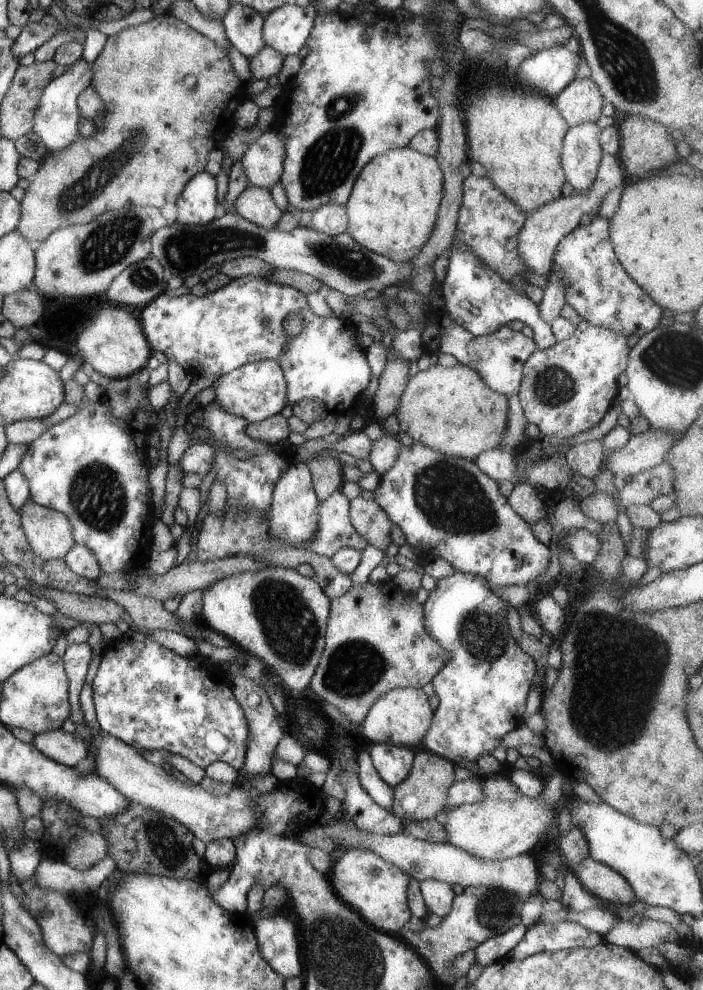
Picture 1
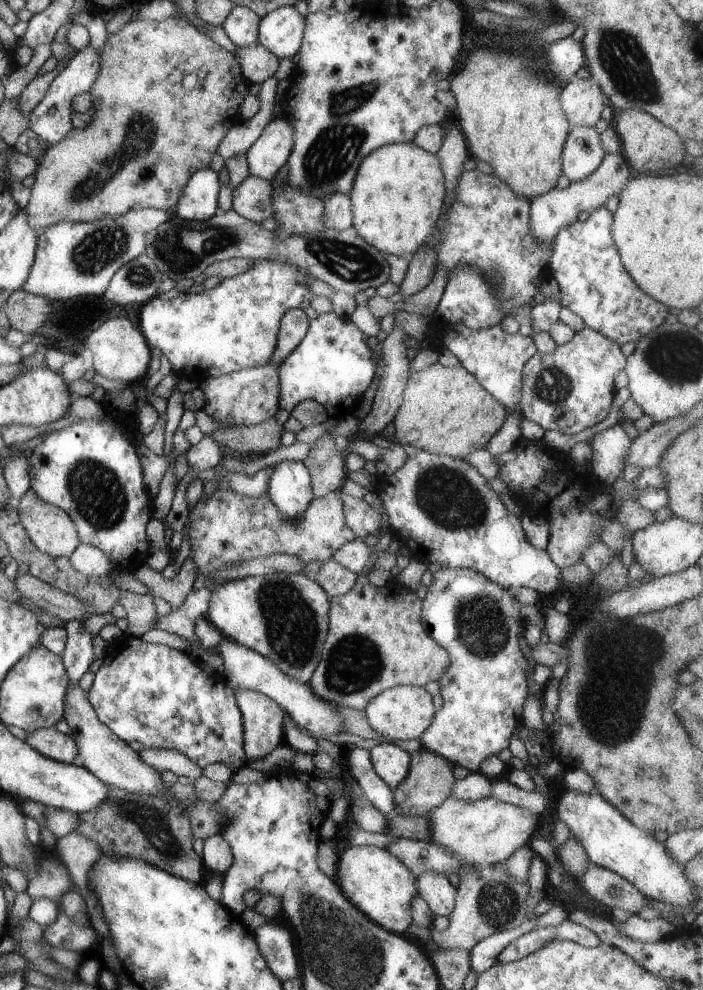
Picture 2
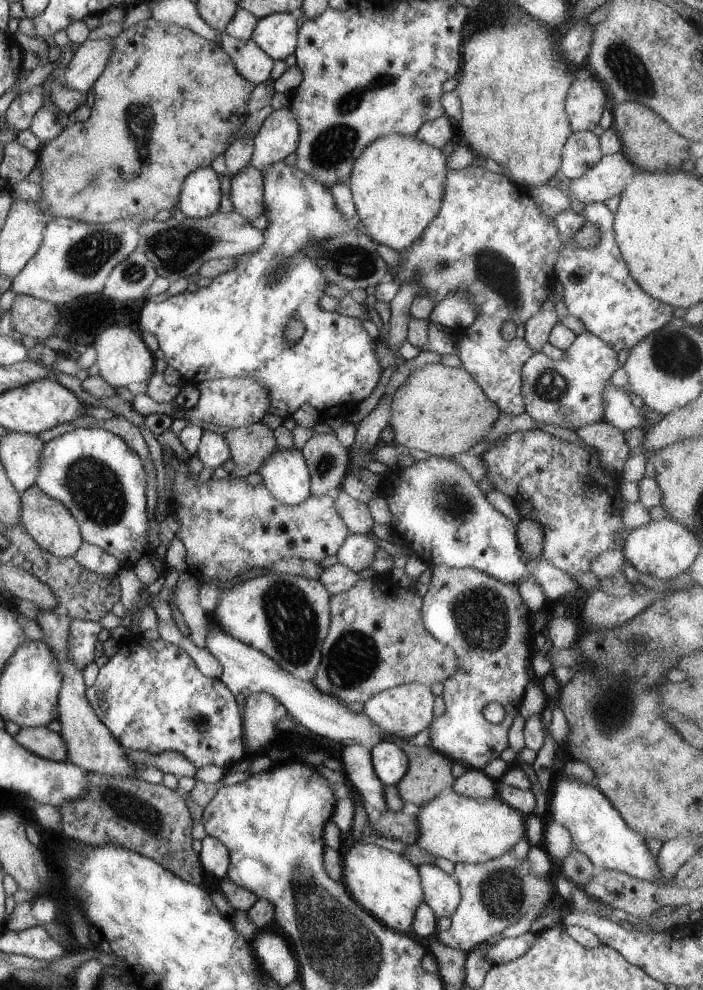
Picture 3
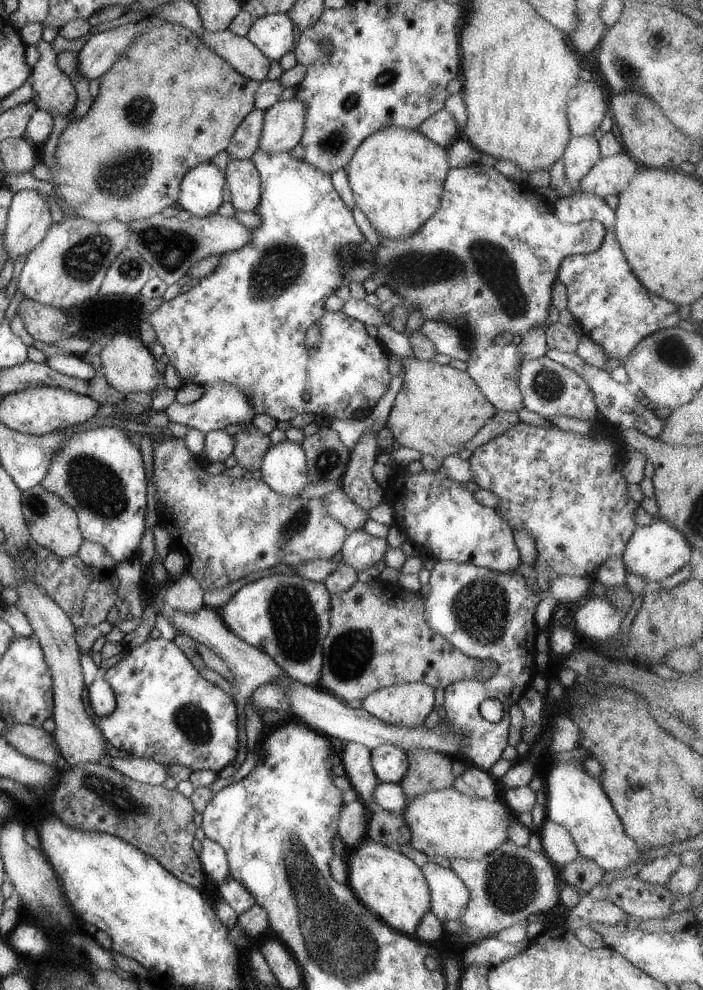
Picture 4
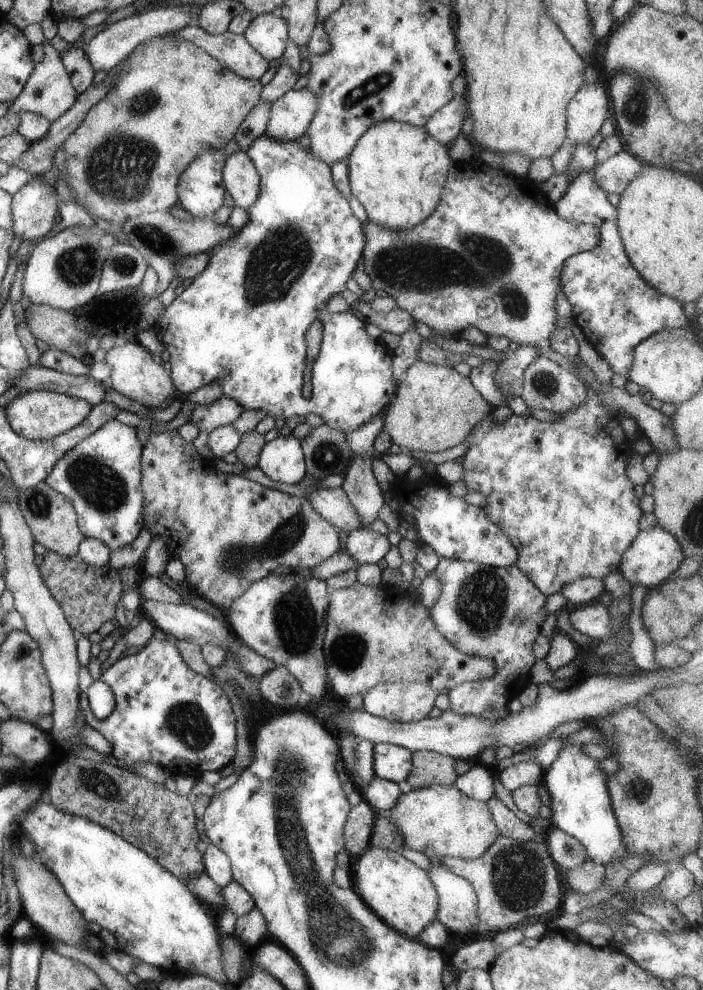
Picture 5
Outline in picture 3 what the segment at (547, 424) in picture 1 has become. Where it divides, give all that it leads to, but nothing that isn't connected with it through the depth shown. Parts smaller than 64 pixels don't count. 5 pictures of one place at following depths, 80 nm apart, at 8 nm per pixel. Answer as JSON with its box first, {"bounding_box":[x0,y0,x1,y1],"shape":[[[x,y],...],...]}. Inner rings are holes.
{"bounding_box":[521,331,622,431],"shape":[[[584,331],[564,350],[564,358],[552,360],[543,353],[534,353],[523,365],[521,392],[525,413],[536,422],[553,424],[575,431],[586,424],[604,421],[604,390],[612,374],[622,368],[618,352],[598,336]]]}

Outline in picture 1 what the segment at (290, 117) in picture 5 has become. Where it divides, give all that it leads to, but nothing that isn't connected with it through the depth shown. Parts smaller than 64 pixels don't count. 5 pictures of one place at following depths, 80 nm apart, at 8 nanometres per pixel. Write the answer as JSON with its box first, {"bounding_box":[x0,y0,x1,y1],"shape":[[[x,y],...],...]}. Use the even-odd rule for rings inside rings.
{"bounding_box":[241,129,285,190],"shape":[[[276,129],[262,133],[241,158],[249,185],[271,190],[281,180],[285,161],[285,138]]]}

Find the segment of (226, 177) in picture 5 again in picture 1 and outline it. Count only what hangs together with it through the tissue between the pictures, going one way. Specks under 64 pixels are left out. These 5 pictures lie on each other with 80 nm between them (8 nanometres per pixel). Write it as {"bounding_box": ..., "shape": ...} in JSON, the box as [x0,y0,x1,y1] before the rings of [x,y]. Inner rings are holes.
{"bounding_box":[235,185,283,229],"shape":[[[248,185],[238,196],[235,212],[265,229],[273,229],[283,215],[270,190],[252,185]]]}

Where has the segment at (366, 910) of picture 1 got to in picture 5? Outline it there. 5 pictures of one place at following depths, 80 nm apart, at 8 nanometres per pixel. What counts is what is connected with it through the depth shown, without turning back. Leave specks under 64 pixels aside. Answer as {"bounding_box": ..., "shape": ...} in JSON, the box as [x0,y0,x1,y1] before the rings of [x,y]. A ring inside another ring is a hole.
{"bounding_box":[351,846,439,939],"shape":[[[368,846],[361,857],[352,860],[351,876],[353,878],[353,890],[355,890],[362,900],[380,917],[390,928],[403,934],[409,939],[415,939],[425,931],[425,928],[437,920],[439,907],[439,896],[428,873],[420,869],[415,863],[407,860],[401,852],[387,851],[380,847]]]}

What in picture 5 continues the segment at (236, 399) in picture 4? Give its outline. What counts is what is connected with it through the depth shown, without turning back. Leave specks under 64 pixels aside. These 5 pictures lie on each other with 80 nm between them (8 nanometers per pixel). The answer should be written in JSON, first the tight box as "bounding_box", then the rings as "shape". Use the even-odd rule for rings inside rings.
{"bounding_box":[188,396,244,431],"shape":[[[227,396],[214,402],[210,407],[197,406],[189,417],[188,422],[195,424],[200,431],[214,430],[216,427],[234,422],[244,411],[235,400]]]}

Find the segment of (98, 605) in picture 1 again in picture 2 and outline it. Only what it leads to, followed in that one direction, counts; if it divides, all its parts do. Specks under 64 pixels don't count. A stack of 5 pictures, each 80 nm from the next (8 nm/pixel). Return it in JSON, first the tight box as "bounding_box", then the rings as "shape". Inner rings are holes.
{"bounding_box":[14,574,90,623],"shape":[[[18,574],[14,584],[16,584],[20,596],[36,602],[42,611],[49,616],[60,618],[66,623],[70,620],[78,620],[78,622],[84,623],[86,619],[90,618],[86,614],[88,604],[84,600],[74,598],[70,594],[64,594],[62,590],[41,582],[32,574]]]}

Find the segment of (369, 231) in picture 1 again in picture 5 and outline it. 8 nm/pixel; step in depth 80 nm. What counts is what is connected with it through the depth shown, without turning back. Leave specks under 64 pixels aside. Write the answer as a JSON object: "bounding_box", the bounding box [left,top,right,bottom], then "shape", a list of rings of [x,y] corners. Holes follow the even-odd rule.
{"bounding_box":[347,119,453,231],"shape":[[[386,119],[371,126],[347,156],[351,194],[364,206],[370,221],[399,231],[411,229],[426,220],[436,210],[453,160],[448,155],[450,146],[436,140],[424,127]]]}

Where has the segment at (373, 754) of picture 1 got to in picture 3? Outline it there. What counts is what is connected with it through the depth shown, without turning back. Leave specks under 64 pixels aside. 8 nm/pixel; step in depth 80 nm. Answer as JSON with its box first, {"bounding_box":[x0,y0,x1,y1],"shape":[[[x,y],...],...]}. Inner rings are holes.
{"bounding_box":[371,741,409,790],"shape":[[[387,741],[372,748],[371,760],[374,773],[389,790],[404,778],[409,766],[406,754],[396,744]]]}

